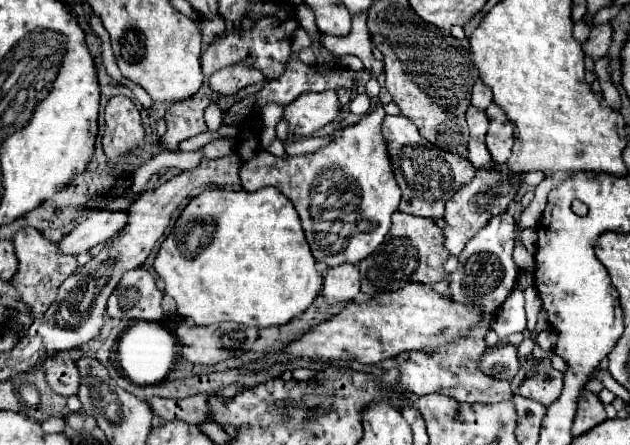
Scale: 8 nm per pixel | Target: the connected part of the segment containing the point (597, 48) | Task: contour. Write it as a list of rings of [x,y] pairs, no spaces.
[[[608,23],[598,25],[598,27],[592,27],[590,37],[582,43],[584,55],[586,55],[586,57],[590,57],[592,61],[602,59],[602,57],[608,53],[610,41],[612,41],[612,27],[610,27]]]

